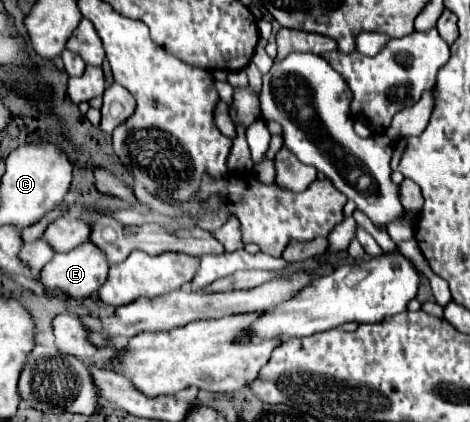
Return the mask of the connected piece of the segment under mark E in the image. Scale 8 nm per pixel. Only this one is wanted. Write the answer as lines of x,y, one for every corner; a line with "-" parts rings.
83,242
79,248
67,252
67,254
55,254
49,264
41,270
37,282
51,290
61,290
69,300
85,300
89,298
107,278
107,260
105,254
93,246
91,242

